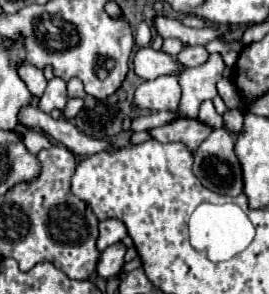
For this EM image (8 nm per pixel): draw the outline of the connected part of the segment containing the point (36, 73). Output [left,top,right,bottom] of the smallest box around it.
[17,62,47,96]

